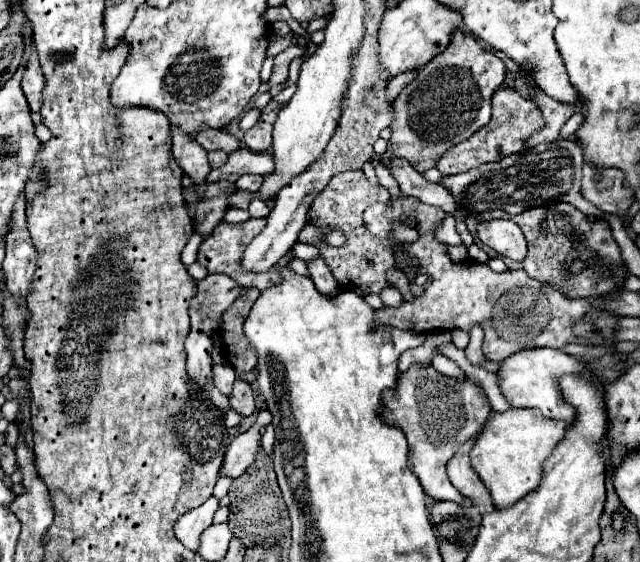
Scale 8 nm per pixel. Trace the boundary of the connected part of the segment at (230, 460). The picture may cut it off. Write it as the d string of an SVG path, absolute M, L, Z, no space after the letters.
M262 410L251 429L245 431L245 433L241 433L241 435L237 435L231 441L231 445L229 445L227 453L225 453L221 475L239 477L249 465L255 463L257 453L259 453L259 441L261 441L259 428L267 426L271 421L271 413L268 410Z

